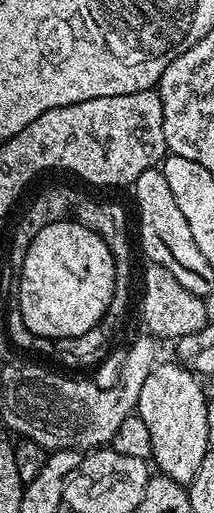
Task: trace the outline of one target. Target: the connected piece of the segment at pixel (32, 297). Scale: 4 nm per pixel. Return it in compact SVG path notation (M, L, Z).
M64 220L33 236L17 278L25 328L39 338L76 338L106 319L115 294L115 261L97 232L78 220Z

